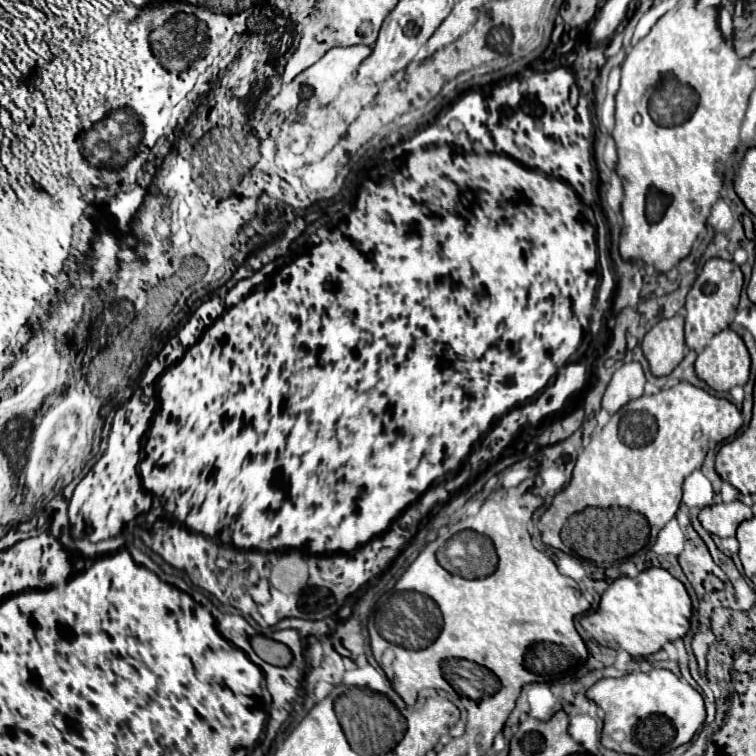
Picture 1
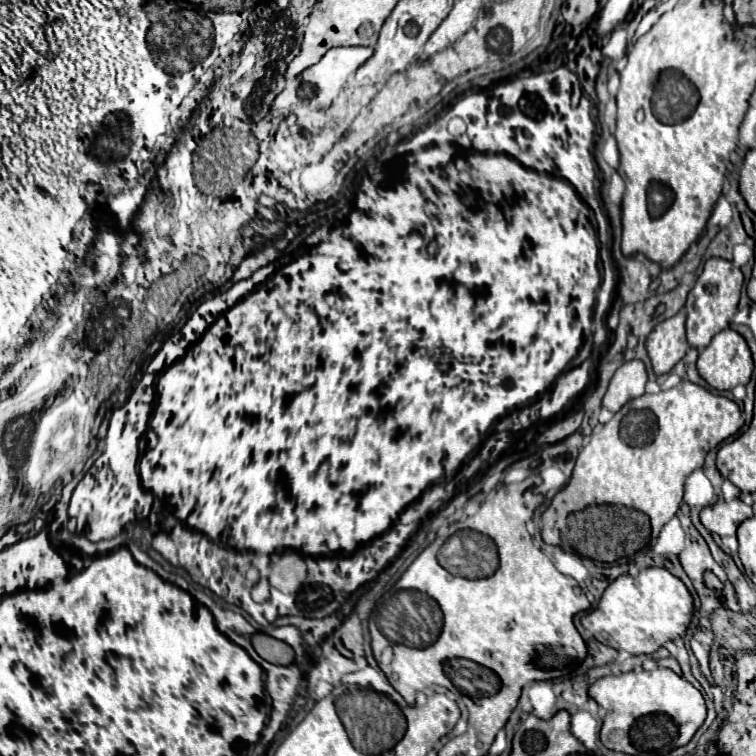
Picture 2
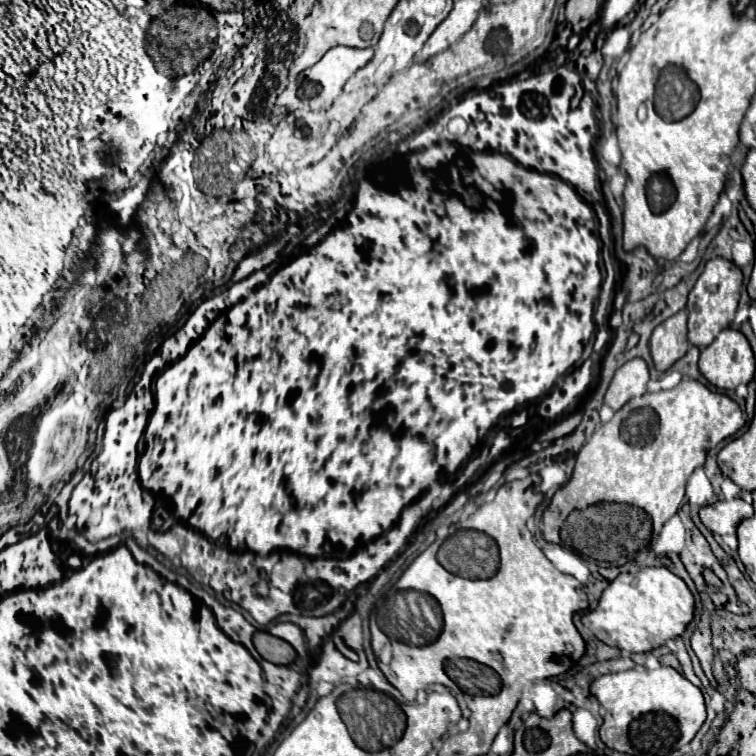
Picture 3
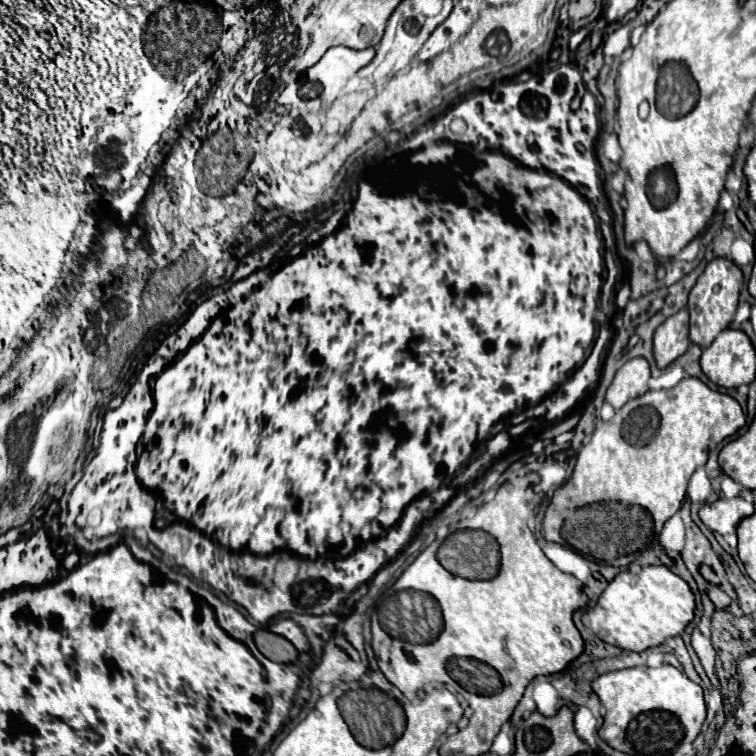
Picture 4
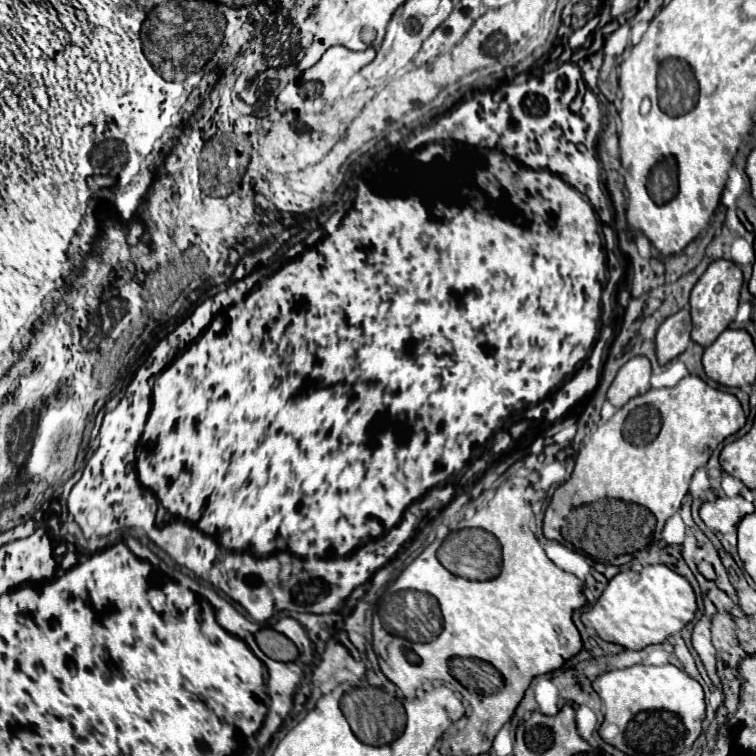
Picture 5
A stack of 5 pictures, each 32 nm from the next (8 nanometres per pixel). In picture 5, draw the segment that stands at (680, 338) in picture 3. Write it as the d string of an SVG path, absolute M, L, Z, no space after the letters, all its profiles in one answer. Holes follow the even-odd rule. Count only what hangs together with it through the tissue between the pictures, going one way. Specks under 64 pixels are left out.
M682 308L662 322L656 334L656 356L660 364L668 364L676 356L680 356L690 344L690 310Z

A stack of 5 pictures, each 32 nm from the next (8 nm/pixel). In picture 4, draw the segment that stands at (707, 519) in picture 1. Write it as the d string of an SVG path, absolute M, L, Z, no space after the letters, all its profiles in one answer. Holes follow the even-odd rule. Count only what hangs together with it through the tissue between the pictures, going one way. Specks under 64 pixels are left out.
M718 498L716 502L708 502L700 508L702 522L718 534L734 534L740 520L754 514L754 506L744 498Z

